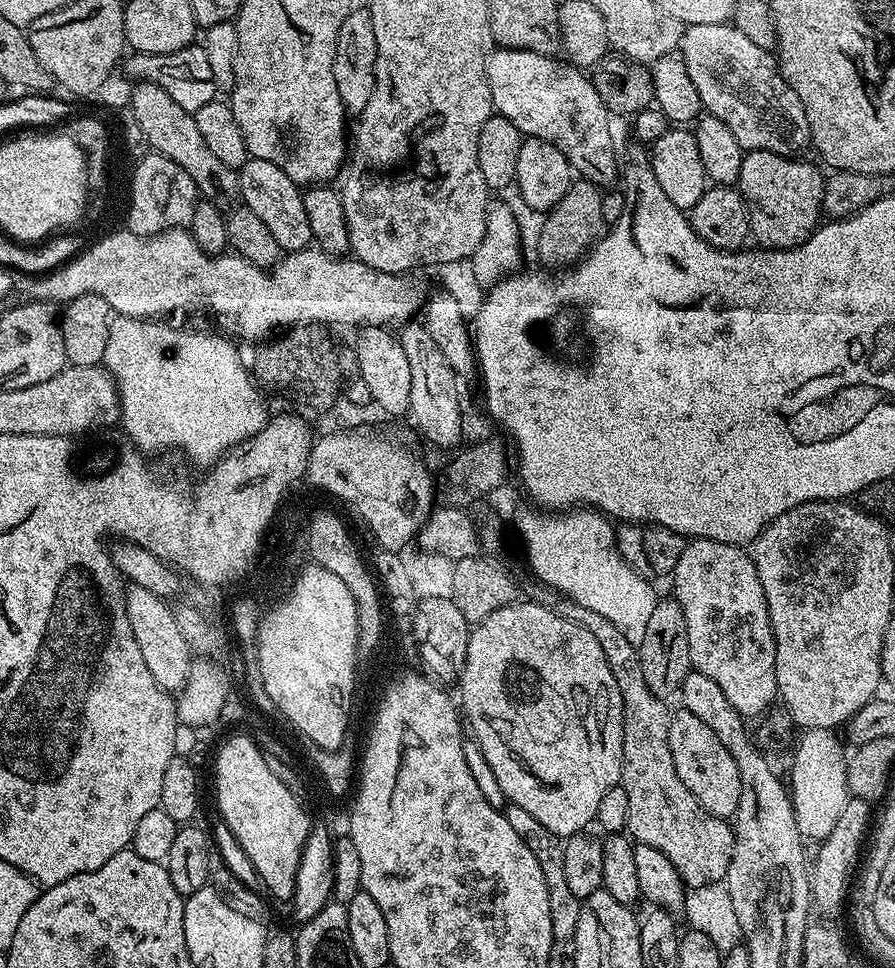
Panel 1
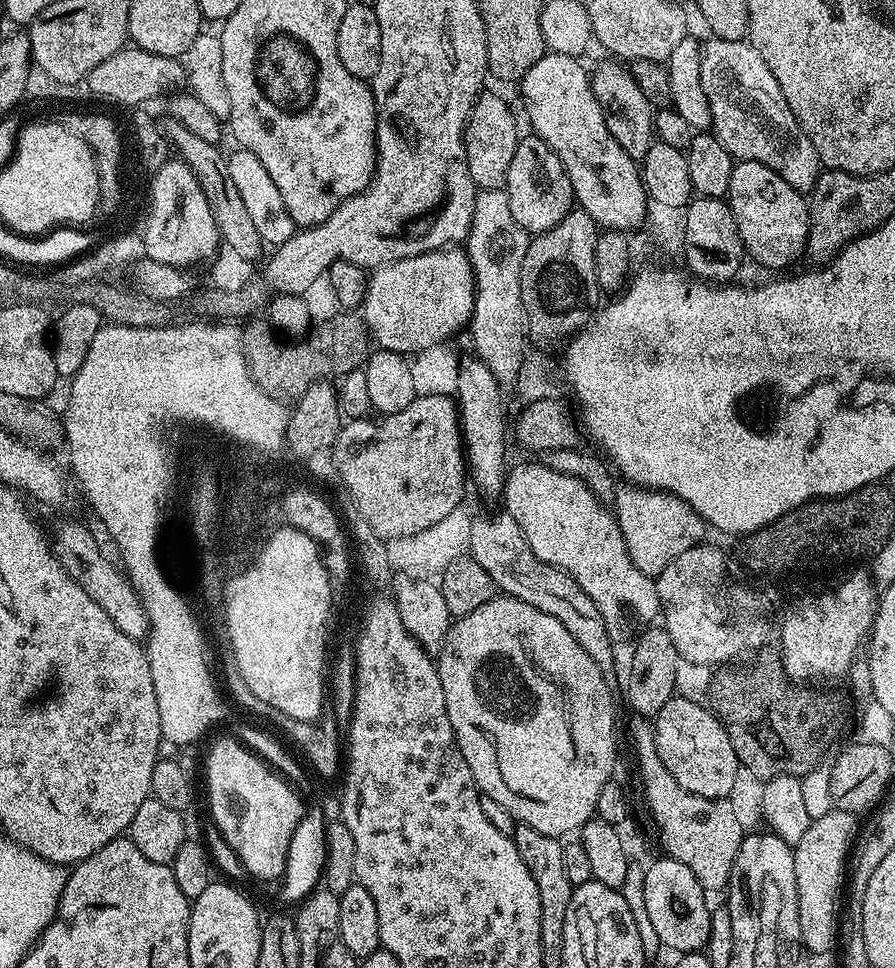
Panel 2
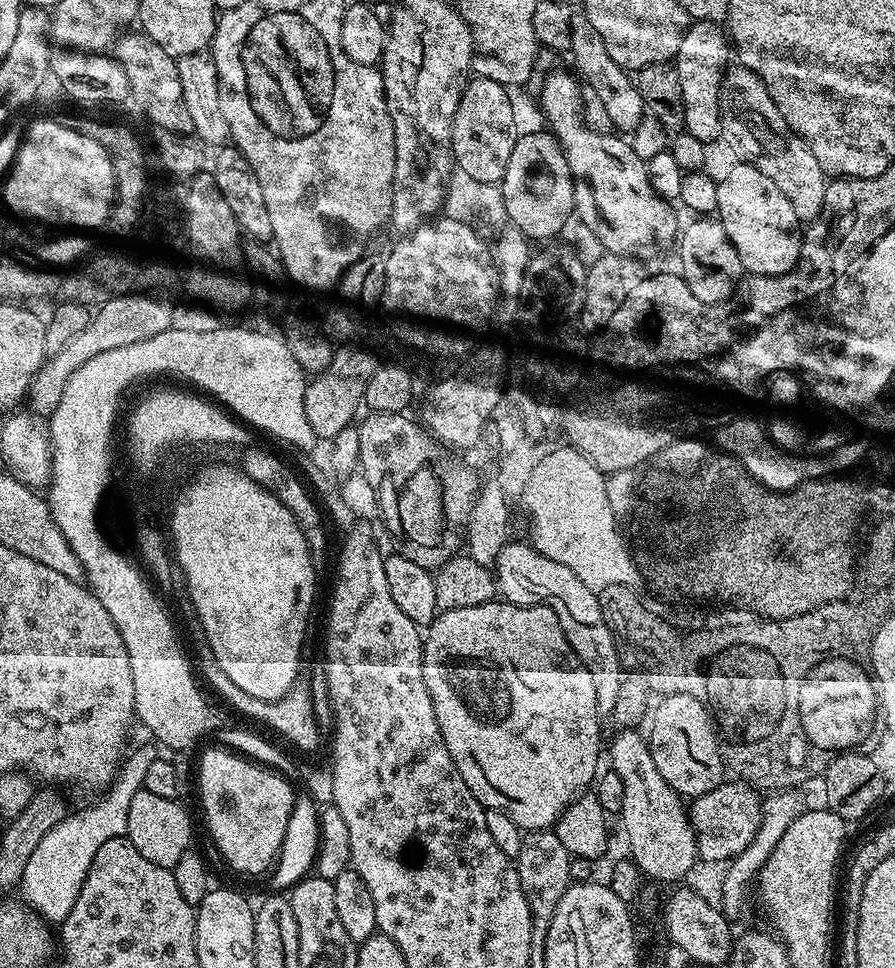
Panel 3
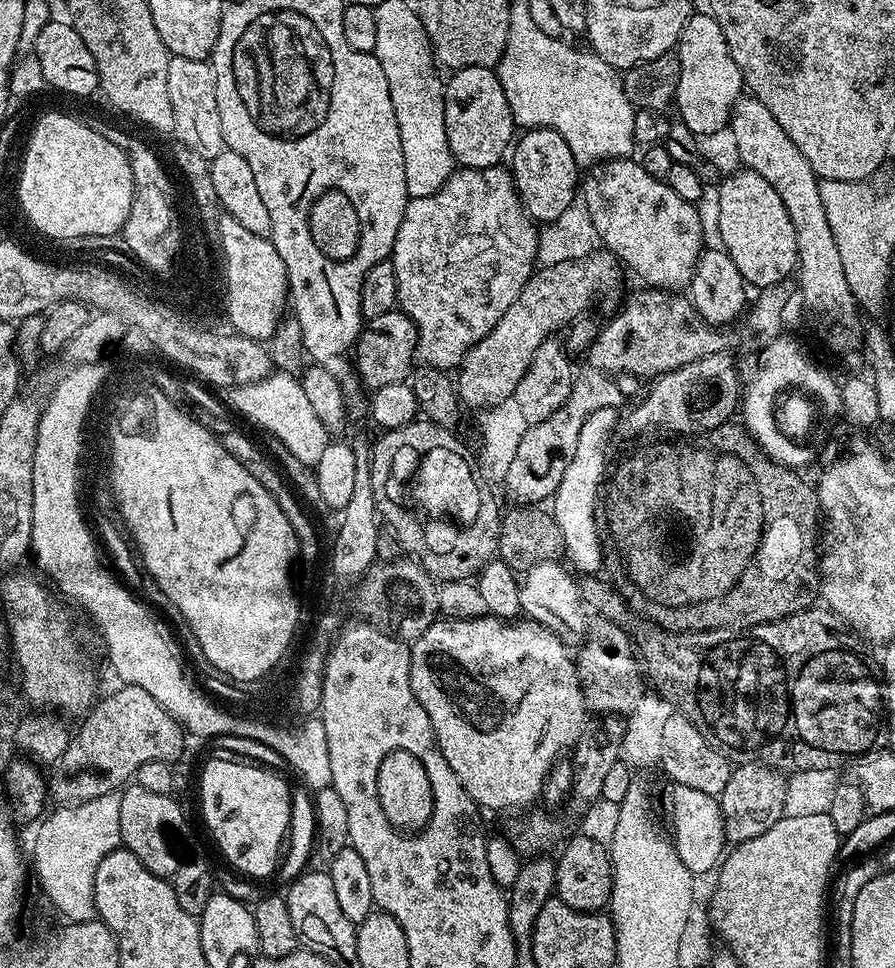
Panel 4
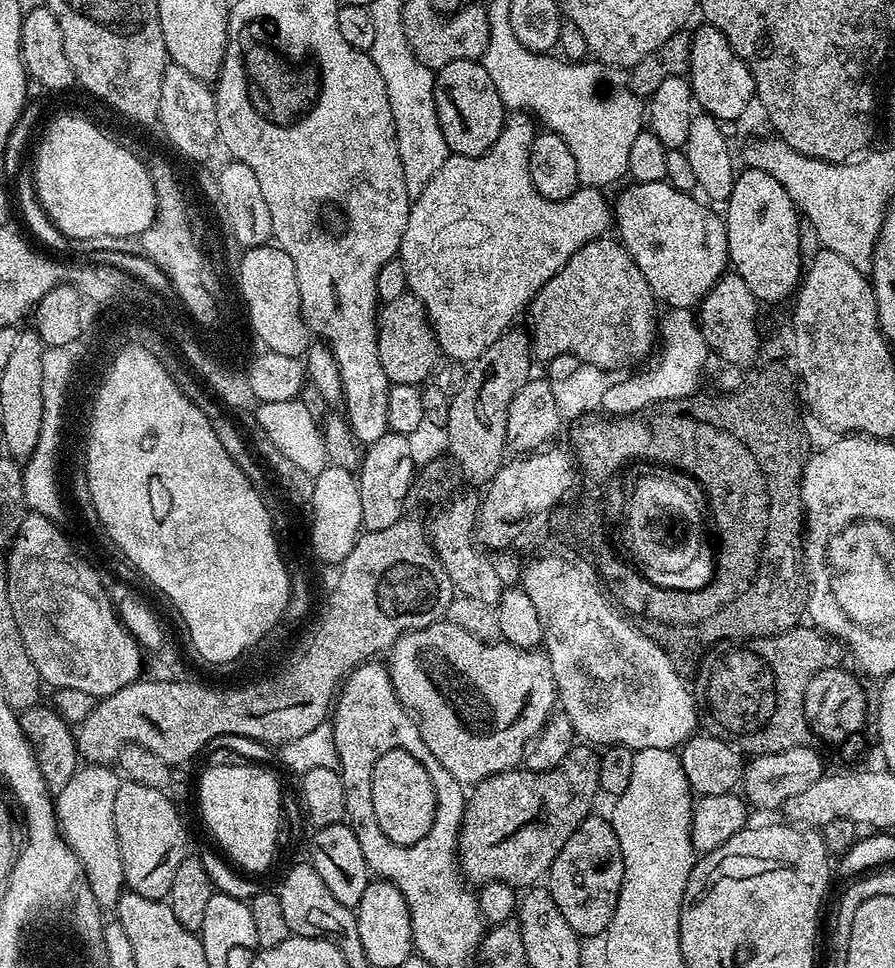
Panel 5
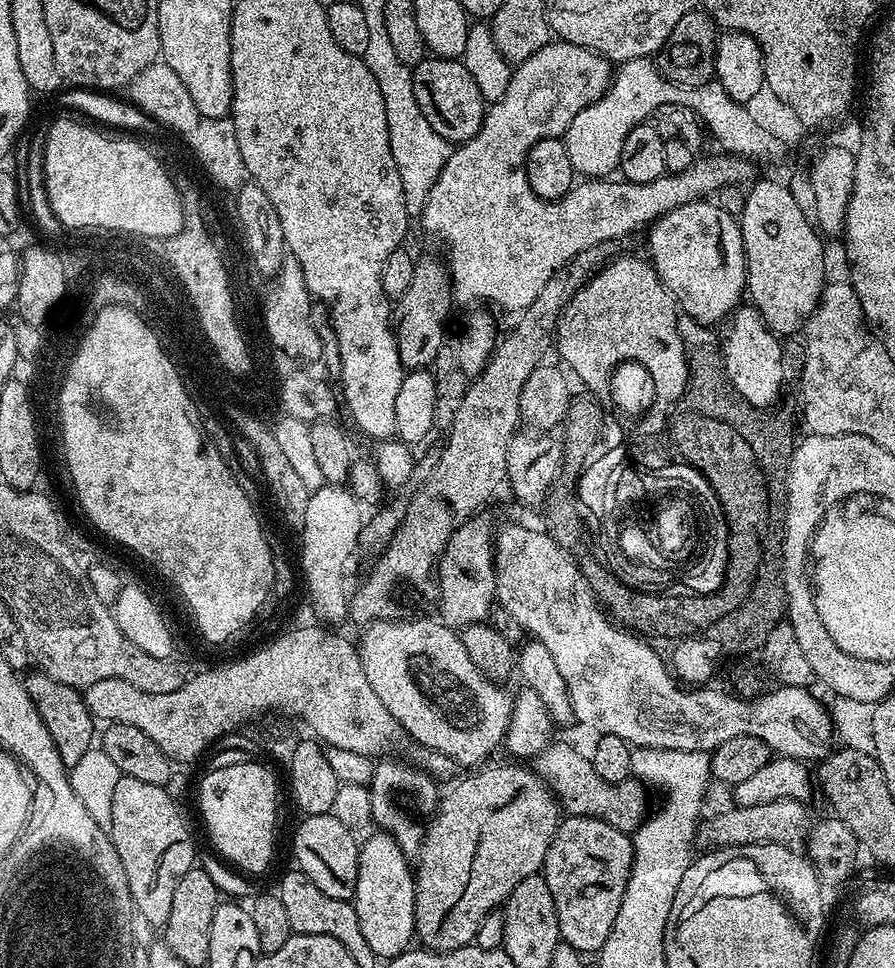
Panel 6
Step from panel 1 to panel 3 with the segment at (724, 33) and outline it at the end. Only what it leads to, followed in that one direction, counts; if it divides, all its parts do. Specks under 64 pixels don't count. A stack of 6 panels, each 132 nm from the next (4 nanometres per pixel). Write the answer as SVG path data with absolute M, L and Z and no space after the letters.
M732 66L725 71L720 83L720 117L720 140L728 143L735 159L754 166L754 170L762 170L762 174L771 178L778 190L790 198L790 206L794 206L794 214L798 214L800 221L811 222L818 210L822 210L822 198L828 185L826 174L822 166L818 166L818 158L814 158L808 143L786 126L786 118L778 114L770 90L766 90L762 78L758 78L754 70Z

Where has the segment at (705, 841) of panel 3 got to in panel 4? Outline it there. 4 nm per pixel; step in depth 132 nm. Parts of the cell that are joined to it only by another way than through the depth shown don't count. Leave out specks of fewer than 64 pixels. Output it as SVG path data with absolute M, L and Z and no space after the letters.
M736 764L726 782L726 790L719 794L720 813L724 819L724 839L735 846L758 834L766 834L784 813L785 777L777 769L761 764Z

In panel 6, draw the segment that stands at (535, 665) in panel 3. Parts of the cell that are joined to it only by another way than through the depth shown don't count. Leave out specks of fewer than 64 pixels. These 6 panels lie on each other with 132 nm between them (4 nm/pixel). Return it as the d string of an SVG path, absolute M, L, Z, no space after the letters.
M409 618L407 620L373 620L371 624L363 629L364 632L358 639L358 651L360 653L360 661L362 662L362 670L366 670L366 679L370 682L374 694L378 694L378 699L382 701L382 706L386 706L386 710L390 710L390 714L394 714L394 718L404 727L404 731L409 737L422 748L429 748L435 752L446 754L457 765L460 764L476 764L472 766L480 766L485 763L484 760L491 754L495 748L499 749L504 742L506 734L506 726L510 722L510 710L512 709L512 696L510 692L504 689L499 683L487 680L485 676L478 670L478 666L474 666L470 654L466 654L466 646L460 640L460 633L457 629L448 627L447 624L439 619L420 620L424 618Z

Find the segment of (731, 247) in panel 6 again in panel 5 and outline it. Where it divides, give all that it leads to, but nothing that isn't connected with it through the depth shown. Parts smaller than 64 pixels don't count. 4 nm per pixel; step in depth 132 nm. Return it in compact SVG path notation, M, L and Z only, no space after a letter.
M663 180L629 185L614 200L614 228L620 231L620 243L645 275L661 305L669 309L695 309L730 264L725 217L711 212L703 199L679 192Z

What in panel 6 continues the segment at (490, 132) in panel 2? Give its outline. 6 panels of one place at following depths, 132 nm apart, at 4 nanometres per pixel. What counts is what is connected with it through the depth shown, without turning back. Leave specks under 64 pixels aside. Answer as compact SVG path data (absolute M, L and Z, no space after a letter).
M425 58L412 68L412 86L414 98L418 98L418 110L453 145L459 146L464 141L474 138L480 132L486 111L486 101L474 83L470 70L466 70L463 59L442 60Z

